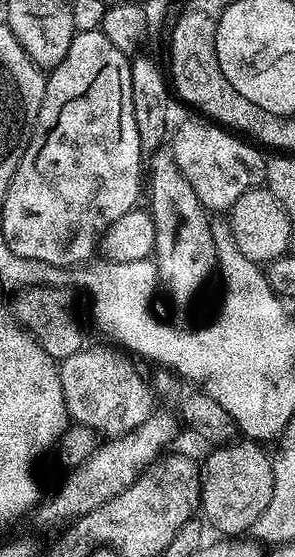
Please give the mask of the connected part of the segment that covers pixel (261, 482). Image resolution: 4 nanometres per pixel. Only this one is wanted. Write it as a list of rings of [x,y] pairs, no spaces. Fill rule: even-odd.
[[[233,442],[216,446],[200,470],[200,508],[202,516],[228,538],[247,533],[258,522],[258,518],[270,506],[274,494],[274,470],[272,456],[264,453],[259,443]],[[244,443],[244,444],[240,444]],[[212,523],[212,524],[211,524]]]

